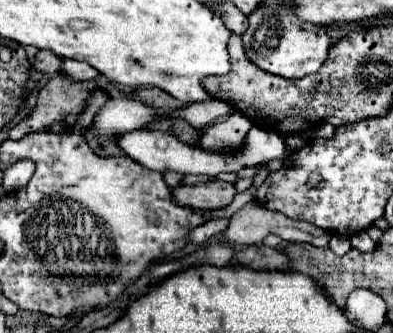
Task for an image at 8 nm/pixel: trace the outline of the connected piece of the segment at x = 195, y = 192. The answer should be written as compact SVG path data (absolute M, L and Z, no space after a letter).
M207 182L197 186L177 186L171 190L171 198L177 206L195 210L217 210L231 204L235 196L235 186L229 182Z

